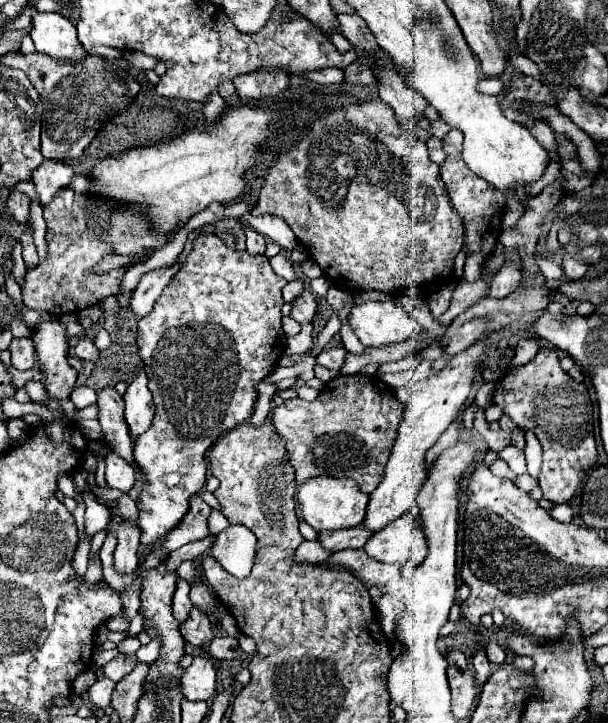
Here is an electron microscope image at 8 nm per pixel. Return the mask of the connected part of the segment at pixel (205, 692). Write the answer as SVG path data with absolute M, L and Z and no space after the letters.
M194 657L182 677L182 693L188 701L208 701L216 693L216 669L206 657Z

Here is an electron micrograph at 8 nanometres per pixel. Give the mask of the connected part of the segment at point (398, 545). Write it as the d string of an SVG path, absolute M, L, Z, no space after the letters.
M404 513L386 525L386 529L374 533L362 549L376 561L398 565L404 565L408 561L422 563L428 553L422 527L414 523L414 515L410 513Z

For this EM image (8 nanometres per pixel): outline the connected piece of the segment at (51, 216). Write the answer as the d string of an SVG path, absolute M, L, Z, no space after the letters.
M76 175L72 179L72 189L62 189L62 193L58 193L50 205L44 205L44 219L48 225L48 257L46 261L38 263L36 269L28 269L26 273L22 297L28 309L40 309L60 317L92 307L102 299L116 295L118 277L126 273L126 269L116 269L106 275L90 273L90 267L94 267L102 255L144 255L148 249L158 251L164 243L162 237L150 231L138 209L120 207L116 203L90 197L86 193L88 187L90 179L86 175Z

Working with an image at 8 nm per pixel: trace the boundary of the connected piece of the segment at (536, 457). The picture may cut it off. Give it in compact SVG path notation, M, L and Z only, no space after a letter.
M526 433L526 463L528 463L528 473L530 477L538 477L540 473L540 463L542 463L542 449L540 449L540 443L538 439L532 435L532 433Z

